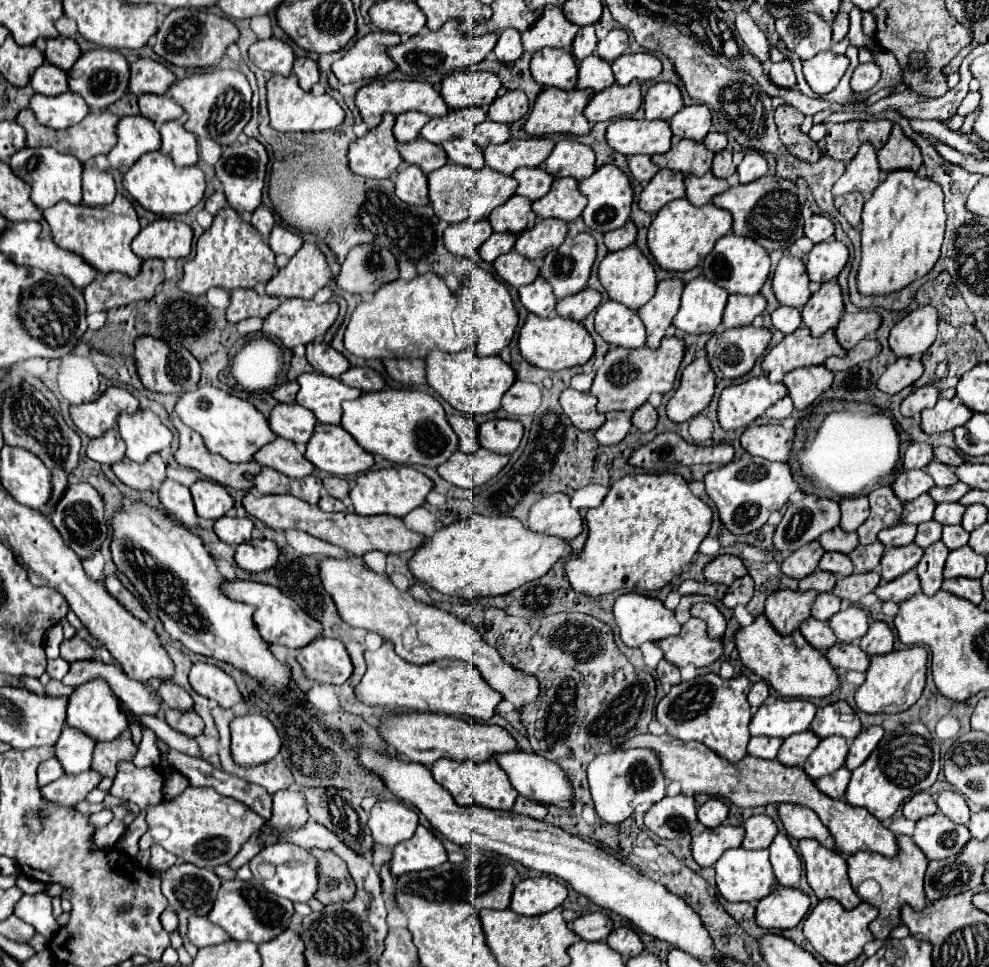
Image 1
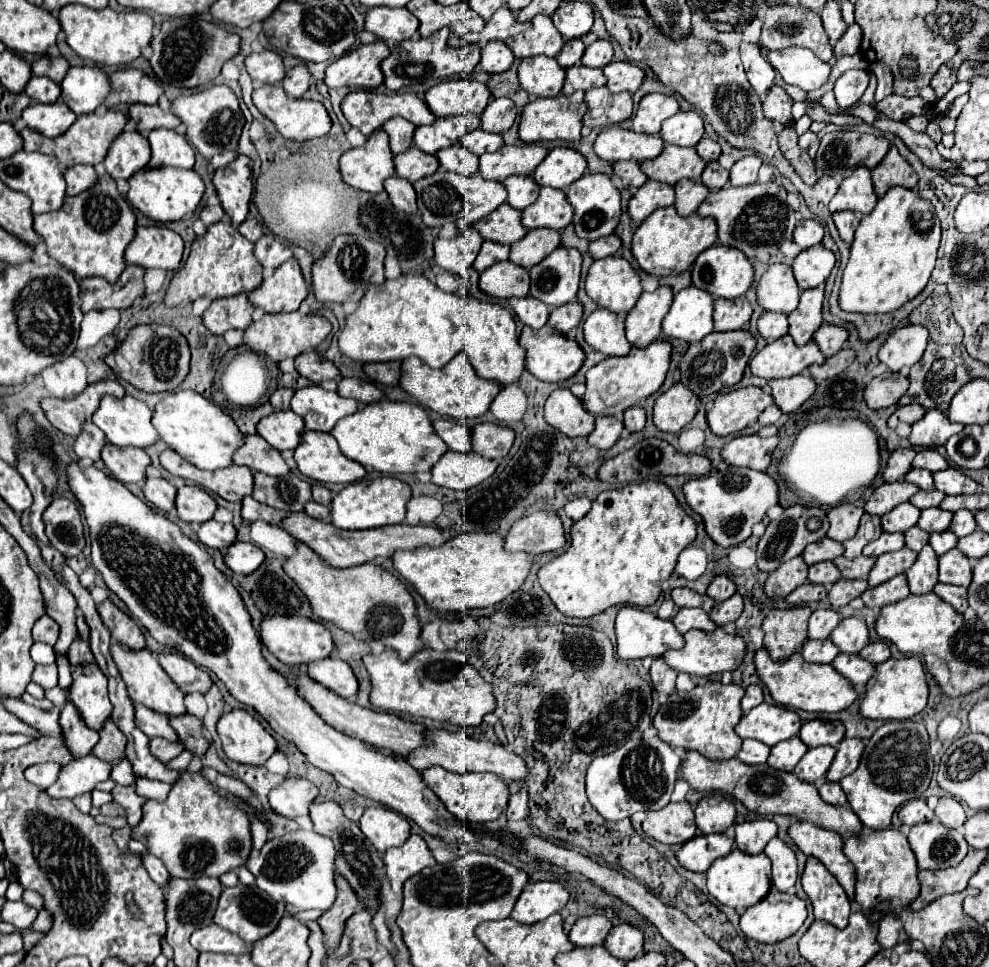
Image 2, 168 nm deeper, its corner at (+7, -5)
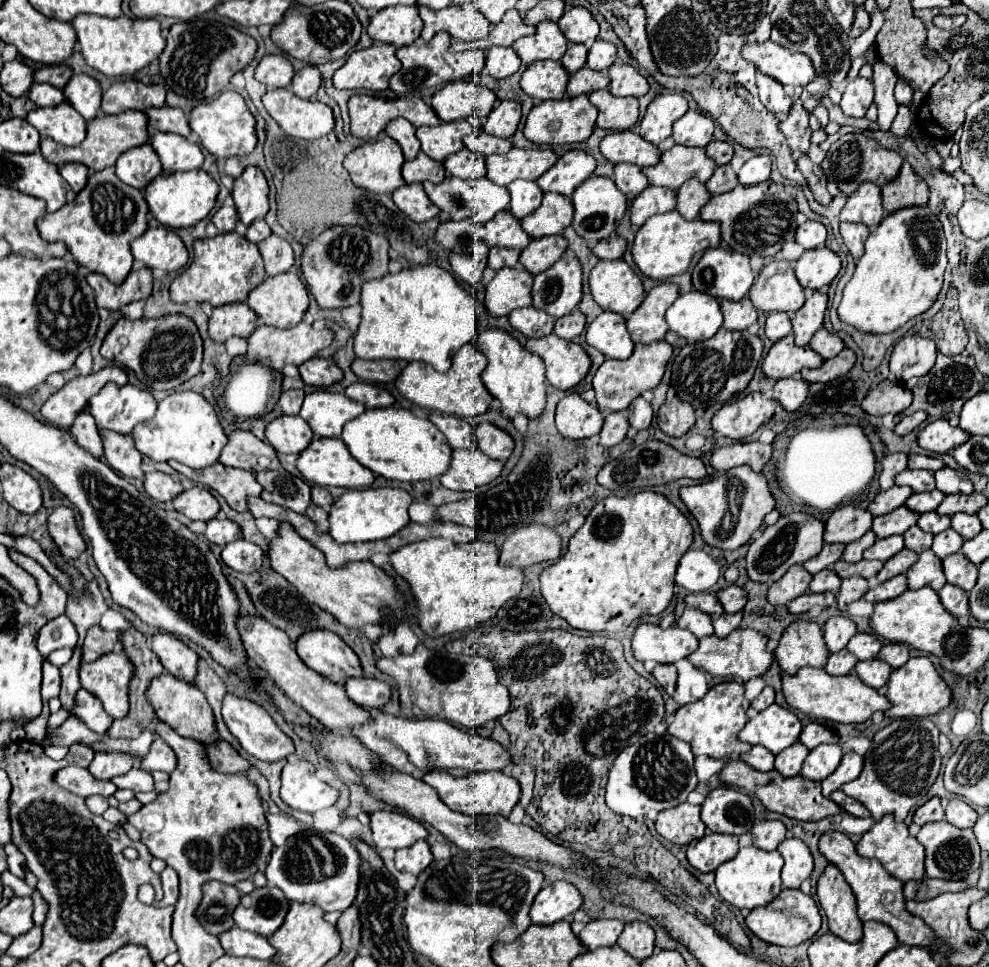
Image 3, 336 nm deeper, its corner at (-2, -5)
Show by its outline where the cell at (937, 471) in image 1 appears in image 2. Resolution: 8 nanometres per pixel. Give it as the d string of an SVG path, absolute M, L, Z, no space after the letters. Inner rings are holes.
M911 469L905 477L905 481L919 485L923 491L933 491L935 489L935 481L933 481L933 473L927 469Z

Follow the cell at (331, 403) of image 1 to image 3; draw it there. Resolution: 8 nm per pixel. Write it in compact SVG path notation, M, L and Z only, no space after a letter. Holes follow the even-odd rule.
M318 389L306 395L300 417L310 423L316 437L340 437L344 423L356 419L364 411L364 405L348 399L342 393Z

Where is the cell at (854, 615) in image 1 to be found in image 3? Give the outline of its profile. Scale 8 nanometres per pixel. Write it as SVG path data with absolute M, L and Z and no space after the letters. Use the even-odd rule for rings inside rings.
M856 633L848 643L848 651L854 653L860 661L876 659L880 647L882 647L882 643L872 633Z

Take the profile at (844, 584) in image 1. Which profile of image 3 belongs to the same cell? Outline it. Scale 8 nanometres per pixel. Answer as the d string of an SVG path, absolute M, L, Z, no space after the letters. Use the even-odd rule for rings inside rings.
M848 577L842 581L842 587L836 595L836 601L838 601L838 609L840 611L846 611L848 605L852 601L858 601L862 599L862 595L868 591L868 581L862 579L862 577Z

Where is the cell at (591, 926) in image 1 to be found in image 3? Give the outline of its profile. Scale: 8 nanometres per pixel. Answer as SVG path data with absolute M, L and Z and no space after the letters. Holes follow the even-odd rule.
M594 919L594 921L590 921L580 931L578 939L588 949L598 949L598 947L604 947L604 945L616 943L616 939L620 937L622 929L624 929L624 921L616 921L616 919Z

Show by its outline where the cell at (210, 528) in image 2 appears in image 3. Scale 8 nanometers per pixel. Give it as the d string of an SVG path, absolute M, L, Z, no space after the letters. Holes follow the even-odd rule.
M210 519L206 523L204 537L210 543L216 543L216 545L224 547L230 541L234 541L234 539L240 537L240 527L234 521L230 521L230 519Z

